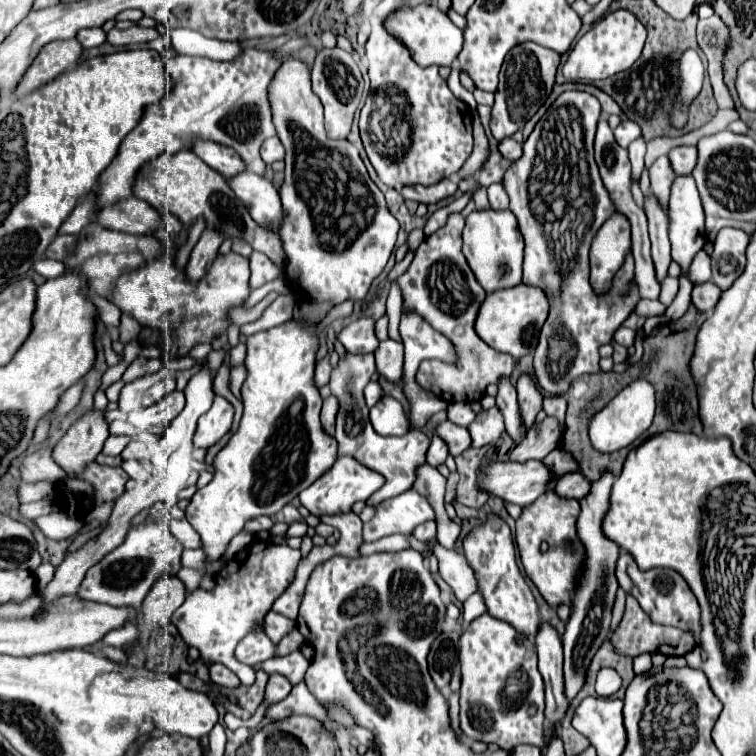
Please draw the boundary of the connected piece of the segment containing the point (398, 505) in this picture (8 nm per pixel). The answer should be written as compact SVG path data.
M409 490L377 506L373 520L363 526L363 540L373 542L395 532L409 534L417 524L427 520L435 520L433 506L415 490Z

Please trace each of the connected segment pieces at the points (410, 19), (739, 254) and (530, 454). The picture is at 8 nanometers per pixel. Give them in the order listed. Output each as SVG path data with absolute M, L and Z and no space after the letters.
M427 2L419 6L403 6L403 10L397 10L395 14L391 14L391 18L387 18L385 26L387 30L391 30L391 34L395 34L395 38L399 38L407 46L411 58L419 66L451 66L463 44L461 30L447 18L445 12Z
M723 228L715 238L715 248L711 254L711 272L713 282L727 290L745 268L745 248L749 236L743 230Z
M547 416L543 422L535 422L525 438L513 448L511 462L527 462L531 458L545 458L559 446L559 424Z

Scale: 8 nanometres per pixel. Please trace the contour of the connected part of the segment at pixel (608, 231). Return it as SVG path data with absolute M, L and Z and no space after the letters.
M615 214L599 228L599 232L591 244L591 286L595 290L599 290L599 294L611 286L611 280L613 280L615 272L621 268L623 258L629 252L629 248L631 248L629 220L623 214Z

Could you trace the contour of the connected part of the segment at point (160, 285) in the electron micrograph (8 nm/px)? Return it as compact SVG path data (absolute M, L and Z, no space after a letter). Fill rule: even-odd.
M229 252L225 256L217 256L213 266L209 268L207 276L197 284L189 284L185 280L183 270L175 268L173 258L161 258L161 260L149 262L143 268L137 268L135 272L123 274L119 278L119 282L115 284L111 302L115 306L119 306L121 312L129 312L141 326L161 328L165 332L165 336L175 334L177 336L177 346L179 346L177 354L185 356L197 342L211 342L215 334L225 332L225 326L227 326L225 314L227 314L227 310L231 306L239 306L247 296L249 296L249 260L243 258L237 252Z

